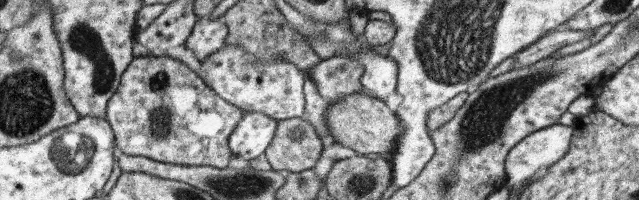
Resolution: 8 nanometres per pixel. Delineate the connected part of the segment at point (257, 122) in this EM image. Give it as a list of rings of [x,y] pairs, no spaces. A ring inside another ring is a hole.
[[[242,111],[242,117],[227,137],[229,150],[233,156],[250,161],[264,154],[275,134],[275,128],[276,120],[257,112]]]

